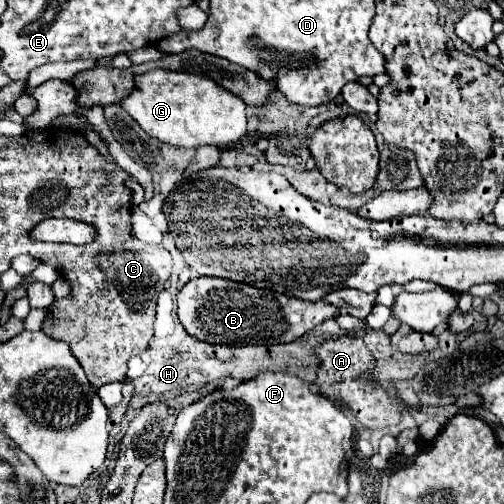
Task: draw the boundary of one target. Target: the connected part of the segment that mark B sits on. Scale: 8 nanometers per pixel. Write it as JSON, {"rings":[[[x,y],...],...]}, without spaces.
{"rings":[[[193,278],[177,294],[177,316],[187,334],[209,344],[247,346],[293,342],[339,310],[325,300],[305,302],[225,278]]]}

